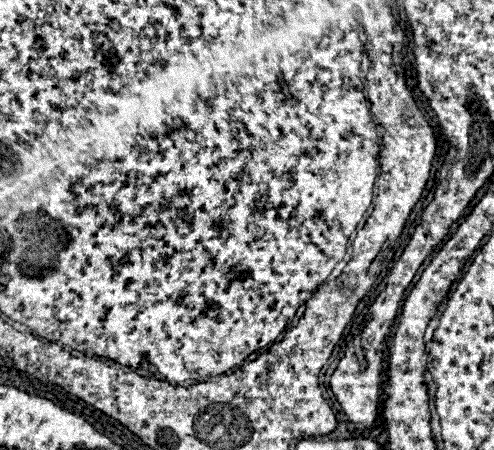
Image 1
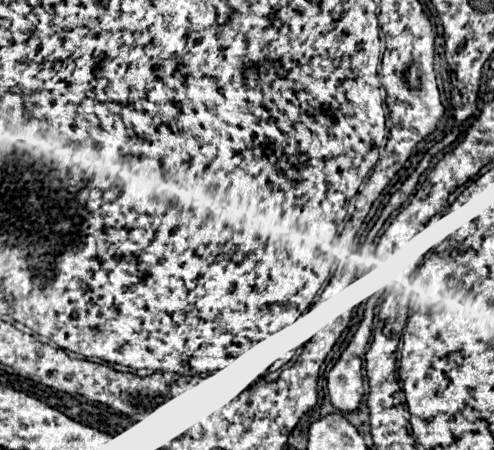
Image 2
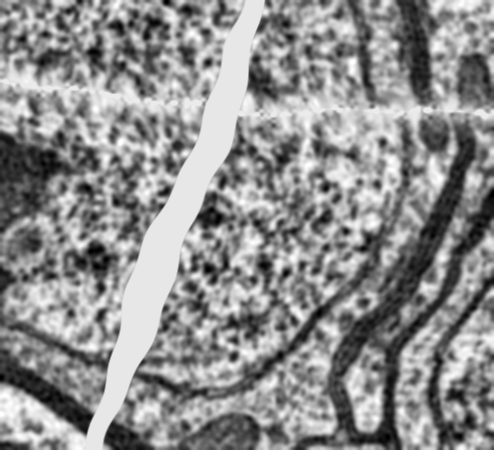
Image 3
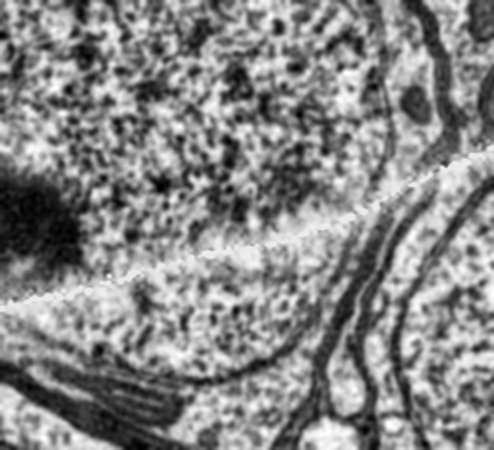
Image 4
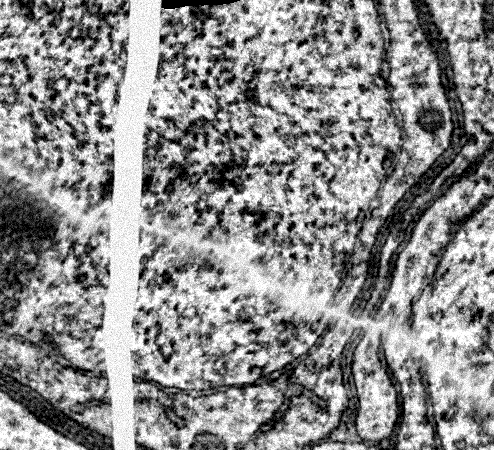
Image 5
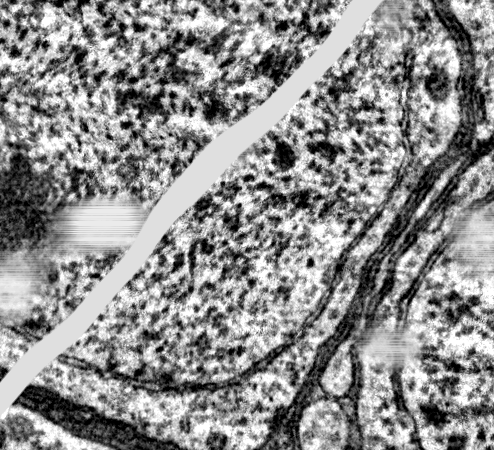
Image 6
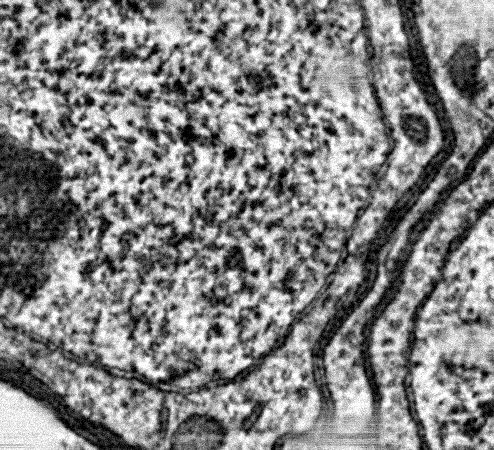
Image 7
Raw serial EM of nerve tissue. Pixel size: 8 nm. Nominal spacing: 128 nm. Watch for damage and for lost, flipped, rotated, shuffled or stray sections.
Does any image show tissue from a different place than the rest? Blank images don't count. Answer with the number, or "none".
none

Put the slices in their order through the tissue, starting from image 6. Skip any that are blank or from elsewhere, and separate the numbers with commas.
6, 2, 4, 5, 7, 3, 1

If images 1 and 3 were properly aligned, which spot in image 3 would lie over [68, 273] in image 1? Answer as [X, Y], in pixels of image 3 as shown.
[51, 270]

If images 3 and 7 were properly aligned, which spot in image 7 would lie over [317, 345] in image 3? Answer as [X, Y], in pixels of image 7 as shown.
[300, 343]

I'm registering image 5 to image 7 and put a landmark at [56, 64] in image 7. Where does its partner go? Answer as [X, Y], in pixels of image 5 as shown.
[37, 59]

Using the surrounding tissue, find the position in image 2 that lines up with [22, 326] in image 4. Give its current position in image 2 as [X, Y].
[12, 321]

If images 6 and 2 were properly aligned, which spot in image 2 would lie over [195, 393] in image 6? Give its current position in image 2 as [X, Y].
[185, 377]

